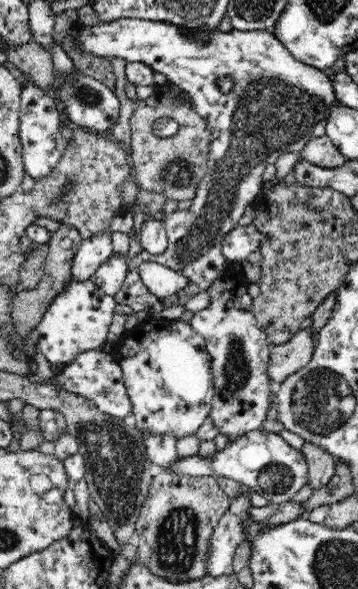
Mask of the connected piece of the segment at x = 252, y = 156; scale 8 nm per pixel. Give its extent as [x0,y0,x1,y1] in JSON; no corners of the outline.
[72,18,340,316]

